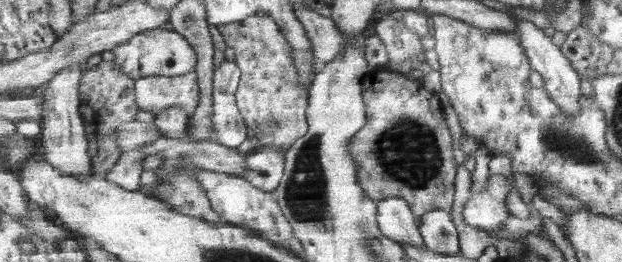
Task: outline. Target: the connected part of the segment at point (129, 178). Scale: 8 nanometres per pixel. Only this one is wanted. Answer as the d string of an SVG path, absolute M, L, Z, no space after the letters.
M141 149L127 151L122 154L120 161L114 168L104 174L108 180L119 184L129 191L138 191L140 188L140 176L144 172L144 158L147 155Z

